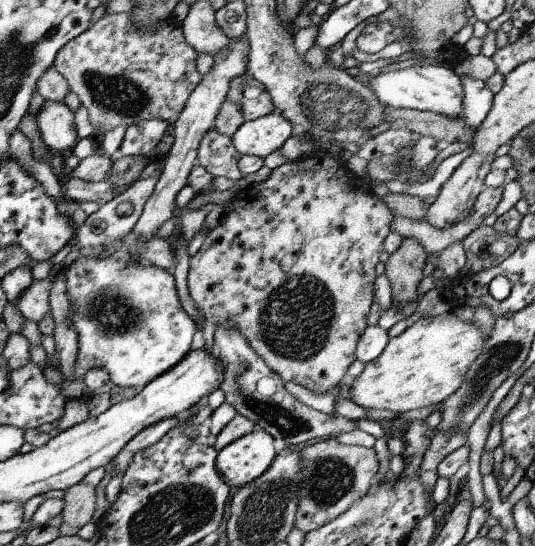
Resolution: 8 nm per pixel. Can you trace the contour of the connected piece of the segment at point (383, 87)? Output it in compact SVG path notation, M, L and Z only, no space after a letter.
M411 66L398 71L387 71L373 77L371 91L385 106L435 112L450 118L461 118L464 102L462 79L451 68L443 66Z

